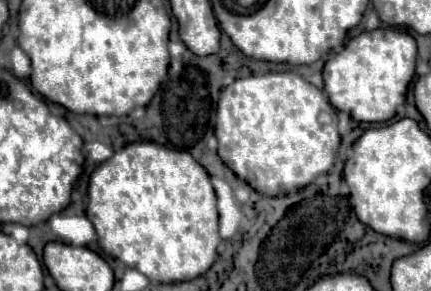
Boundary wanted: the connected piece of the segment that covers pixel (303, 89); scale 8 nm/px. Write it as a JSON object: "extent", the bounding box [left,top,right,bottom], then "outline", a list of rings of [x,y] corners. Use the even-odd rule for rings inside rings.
{"extent":[215,73,339,197],"outline":[[[265,73],[237,79],[221,91],[217,105],[215,137],[219,141],[219,157],[223,163],[257,193],[277,197],[291,189],[307,187],[315,177],[333,167],[339,149],[337,109],[329,103],[327,95],[297,73]]]}

